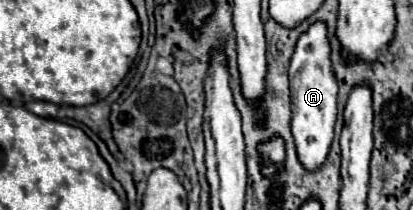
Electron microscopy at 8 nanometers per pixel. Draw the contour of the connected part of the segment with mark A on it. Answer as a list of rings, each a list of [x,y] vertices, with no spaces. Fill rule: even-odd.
[[[314,23],[298,39],[296,51],[290,61],[290,93],[292,93],[292,137],[298,153],[298,161],[306,171],[316,171],[324,165],[336,123],[336,95],[338,83],[330,67],[330,43],[326,37],[326,25]]]

